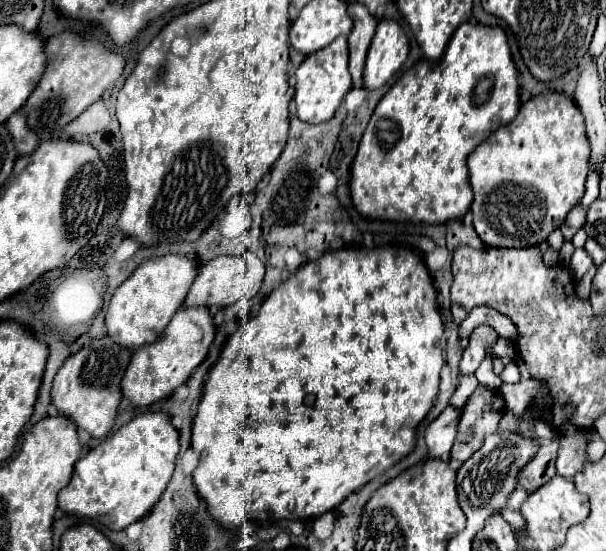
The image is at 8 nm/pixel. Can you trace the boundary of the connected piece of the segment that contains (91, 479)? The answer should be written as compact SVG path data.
M165 411L141 413L75 463L75 471L69 485L59 491L59 507L69 515L91 517L101 521L113 531L123 531L127 525L143 519L159 501L161 493L165 491L171 479L177 451L179 451L179 433L171 425L171 417Z

